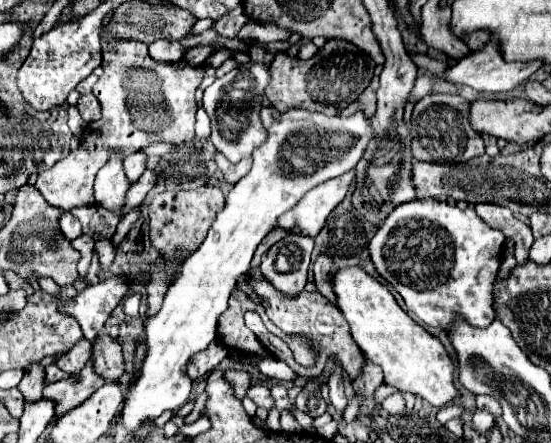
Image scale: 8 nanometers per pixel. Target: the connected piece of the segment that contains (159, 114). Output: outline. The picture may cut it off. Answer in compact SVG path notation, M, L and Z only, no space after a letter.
M139 41L101 43L101 47L103 75L93 85L93 95L101 103L101 119L87 125L83 145L77 151L71 151L67 159L61 159L55 167L39 173L35 181L35 189L45 201L63 207L65 211L95 205L93 179L107 161L109 151L119 149L125 155L131 155L155 141L185 145L195 137L195 91L205 77L201 65L193 67L185 63L185 59L177 63L153 61L147 45Z

